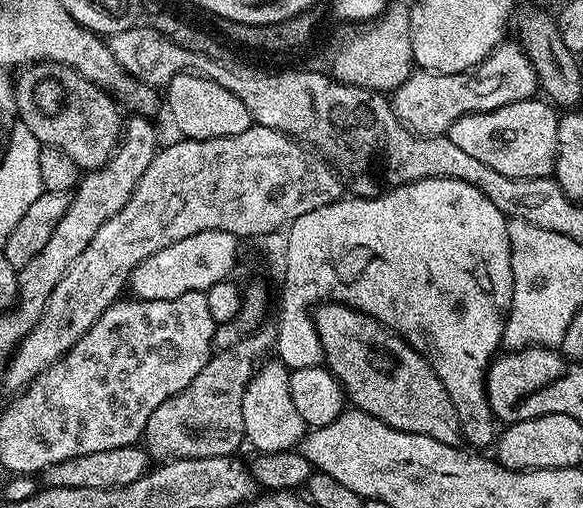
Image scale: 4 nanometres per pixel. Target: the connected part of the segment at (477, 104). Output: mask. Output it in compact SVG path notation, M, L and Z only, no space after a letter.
M521 44L497 45L485 61L465 73L433 73L418 69L400 88L393 90L392 108L398 120L419 137L449 134L458 119L469 113L483 113L508 103L531 100L539 92L534 64Z

